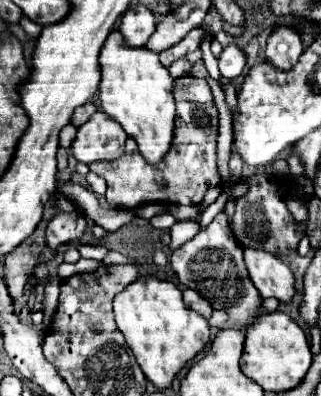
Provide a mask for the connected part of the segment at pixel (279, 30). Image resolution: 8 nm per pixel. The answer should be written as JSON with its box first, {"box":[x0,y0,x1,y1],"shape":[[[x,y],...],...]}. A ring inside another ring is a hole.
{"box":[266,25,304,69],"shape":[[[280,25],[276,27],[266,45],[266,59],[276,65],[278,69],[292,69],[304,49],[300,31],[290,25]]]}

